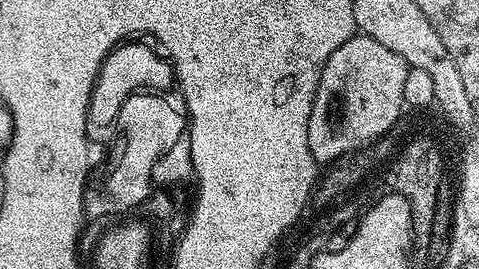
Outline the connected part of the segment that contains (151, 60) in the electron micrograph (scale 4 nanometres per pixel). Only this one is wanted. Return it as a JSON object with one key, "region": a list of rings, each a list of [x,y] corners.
{"region":[[[149,40],[139,41],[142,42],[126,41],[109,49],[100,63],[100,71],[92,73],[89,92],[96,98],[95,106],[92,107],[92,119],[96,119],[96,123],[111,125],[116,119],[116,113],[120,112],[130,99],[130,89],[148,83],[149,86],[164,91],[171,81],[173,83],[175,76],[173,60],[168,59],[167,54],[157,48],[150,49]]]}

